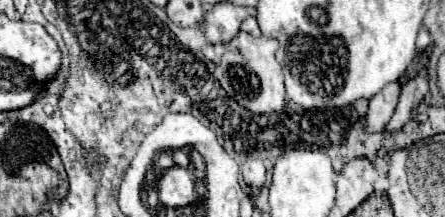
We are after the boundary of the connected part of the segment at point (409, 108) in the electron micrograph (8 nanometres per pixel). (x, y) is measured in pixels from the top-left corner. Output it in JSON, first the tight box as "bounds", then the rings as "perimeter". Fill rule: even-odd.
{"bounds":[385,76,427,134],"perimeter":[[[417,76],[413,80],[409,80],[403,90],[401,90],[401,98],[399,98],[399,104],[395,108],[395,114],[391,116],[391,120],[387,122],[385,126],[385,132],[387,134],[393,134],[393,132],[399,132],[403,128],[403,124],[411,118],[411,114],[417,110],[419,102],[423,100],[423,96],[427,94],[427,76]]]}

